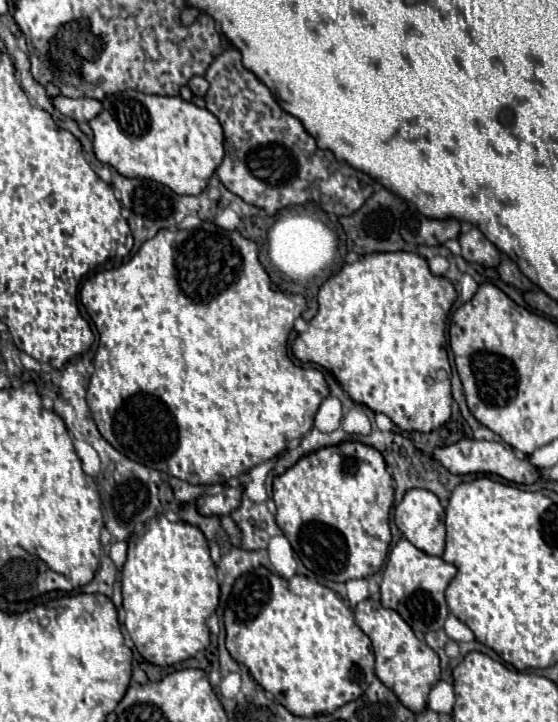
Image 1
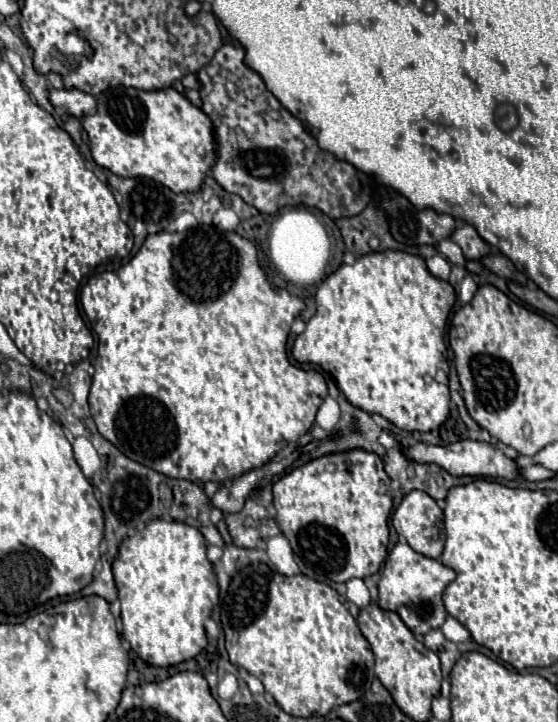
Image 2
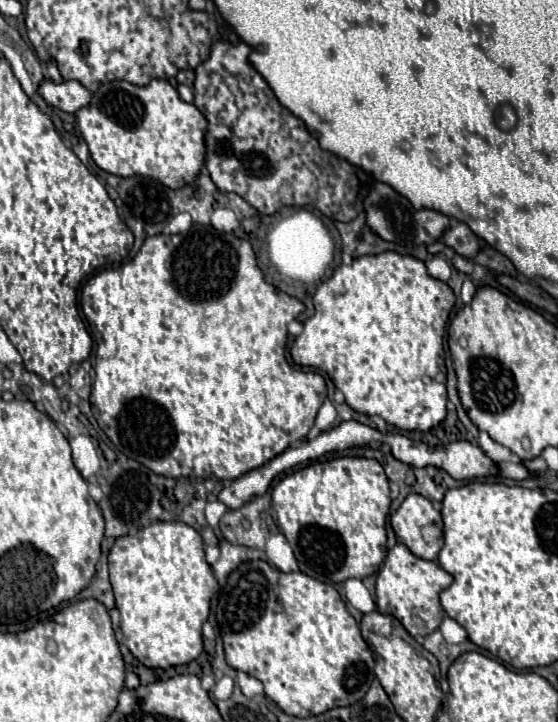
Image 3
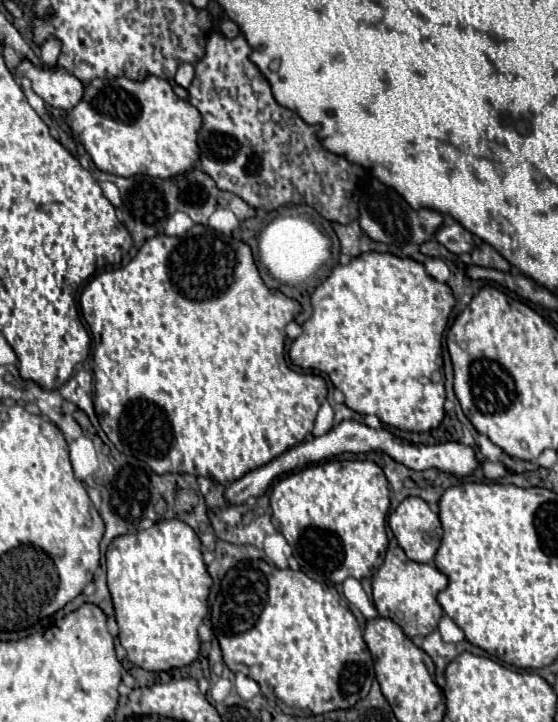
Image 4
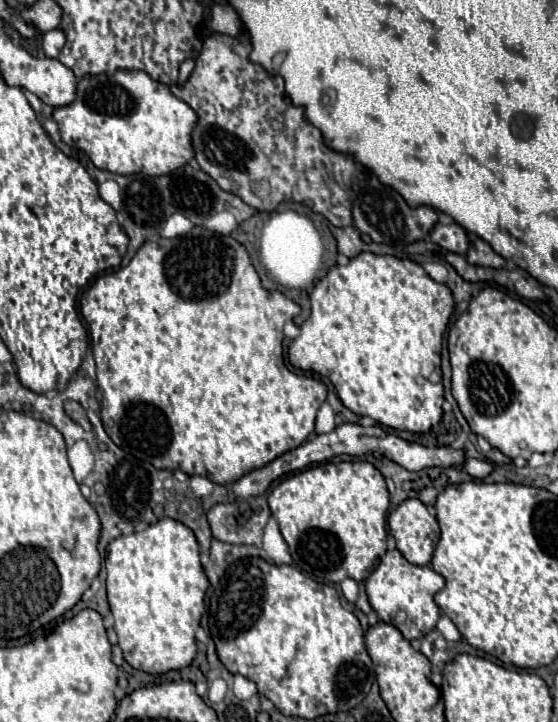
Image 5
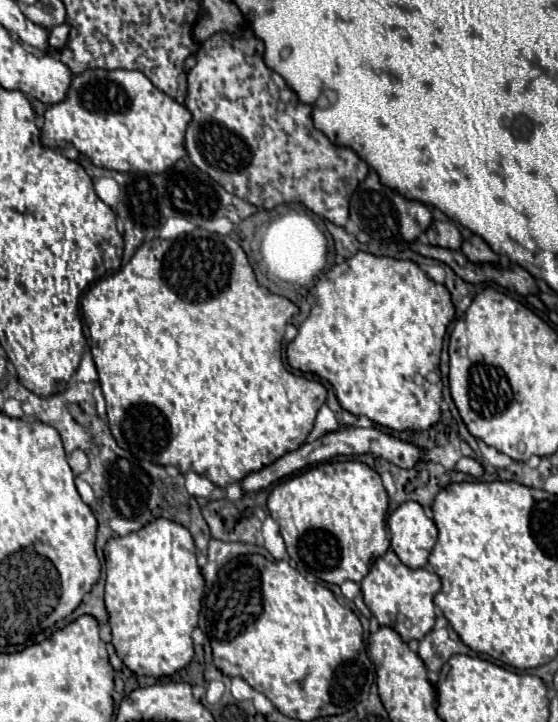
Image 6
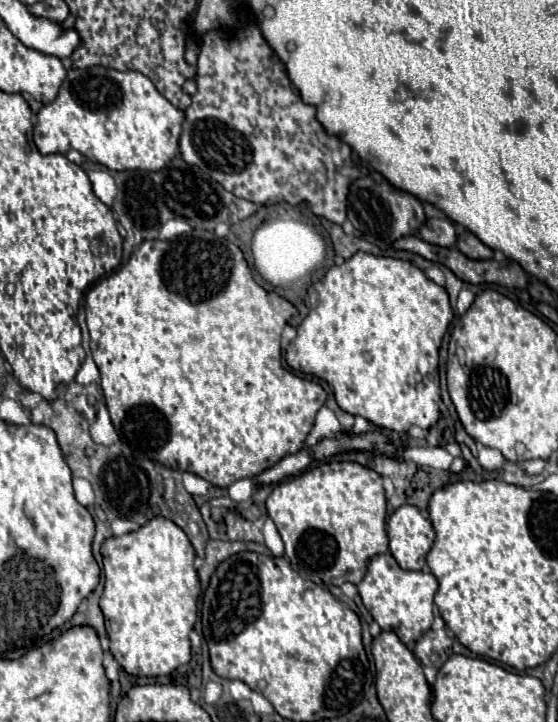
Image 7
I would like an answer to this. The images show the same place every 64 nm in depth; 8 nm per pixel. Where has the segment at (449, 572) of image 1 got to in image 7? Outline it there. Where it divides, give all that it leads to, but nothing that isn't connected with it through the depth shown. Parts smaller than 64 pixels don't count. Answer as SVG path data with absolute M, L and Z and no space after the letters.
M388 552L370 560L368 572L358 584L360 598L366 610L372 614L372 618L380 624L382 630L396 632L404 644L412 640L420 640L420 636L424 636L426 630L430 628L434 618L432 608L434 608L436 590L438 590L438 582L432 574L402 570L392 558L392 554Z

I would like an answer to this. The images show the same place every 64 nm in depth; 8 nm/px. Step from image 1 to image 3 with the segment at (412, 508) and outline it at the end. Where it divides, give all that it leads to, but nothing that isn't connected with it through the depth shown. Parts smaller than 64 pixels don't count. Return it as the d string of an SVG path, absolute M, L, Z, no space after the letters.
M408 494L400 508L390 516L390 526L398 542L408 546L422 560L436 560L444 544L440 512L420 494Z

